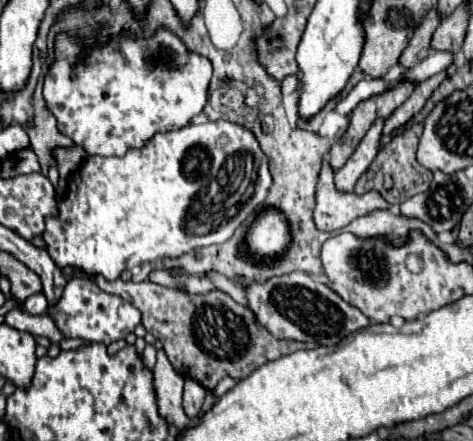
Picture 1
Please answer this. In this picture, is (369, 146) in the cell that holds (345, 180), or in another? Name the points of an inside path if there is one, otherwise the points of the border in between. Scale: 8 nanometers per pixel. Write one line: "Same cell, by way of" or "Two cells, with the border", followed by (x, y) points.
Same cell, by way of (347, 181), (360, 156)

